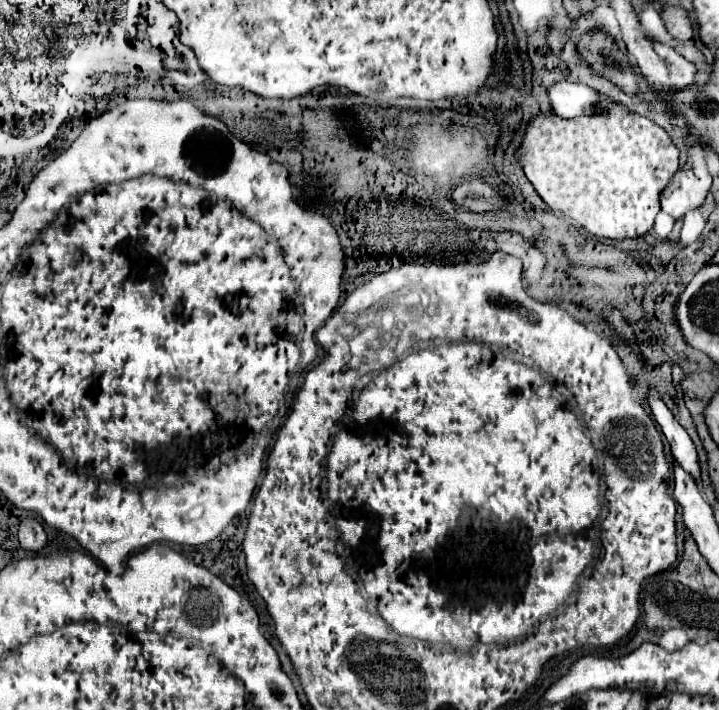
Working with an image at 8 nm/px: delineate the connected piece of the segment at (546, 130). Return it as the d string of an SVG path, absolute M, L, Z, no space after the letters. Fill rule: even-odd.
M620 102L602 104L594 114L572 120L556 118L554 114L534 114L526 124L524 138L514 150L524 168L526 178L534 184L540 198L556 212L578 222L590 234L600 238L640 238L644 236L660 210L658 196L666 180L678 170L678 148L672 138L652 120L628 110Z

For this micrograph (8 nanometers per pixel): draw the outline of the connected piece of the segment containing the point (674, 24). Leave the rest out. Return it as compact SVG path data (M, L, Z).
M664 6L660 12L668 32L680 40L688 40L692 36L692 32L696 30L694 24L688 20L686 12L682 8L674 8L674 6Z

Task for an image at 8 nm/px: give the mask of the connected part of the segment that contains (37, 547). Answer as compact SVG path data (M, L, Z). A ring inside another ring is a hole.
M26 518L20 522L18 538L20 538L20 546L30 552L40 552L48 542L46 532L36 518Z

